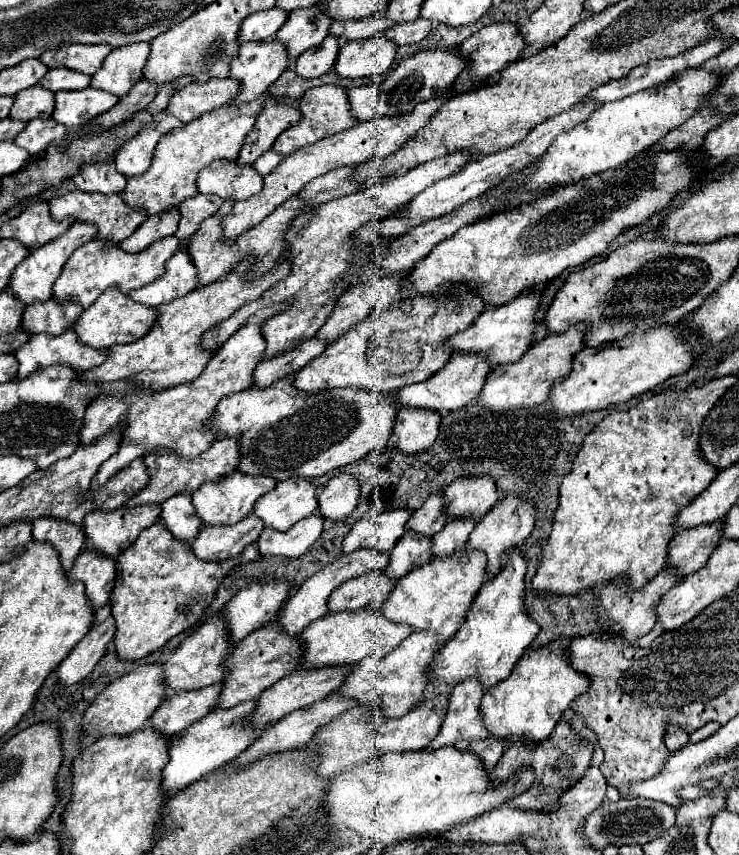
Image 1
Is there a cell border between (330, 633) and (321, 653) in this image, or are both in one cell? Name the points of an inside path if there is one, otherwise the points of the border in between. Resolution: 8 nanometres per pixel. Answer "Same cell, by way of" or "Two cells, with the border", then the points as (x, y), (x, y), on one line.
Same cell, by way of (322, 654)

